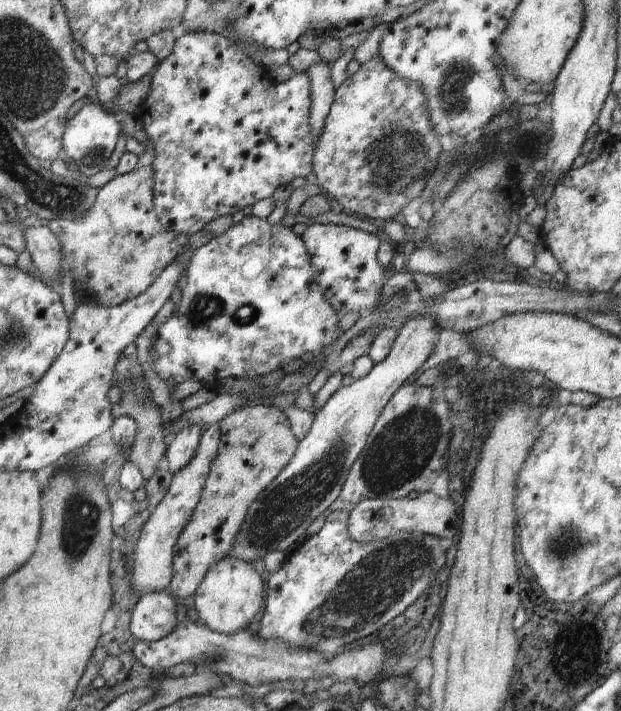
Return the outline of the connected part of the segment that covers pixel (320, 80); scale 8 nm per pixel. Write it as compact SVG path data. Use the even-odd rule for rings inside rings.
M320 61L312 64L305 71L310 79L311 105L309 121L315 144L319 139L320 131L323 129L335 93L332 78L330 77L330 69L331 65Z

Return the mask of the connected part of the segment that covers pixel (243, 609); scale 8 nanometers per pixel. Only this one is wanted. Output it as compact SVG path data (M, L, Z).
M226 555L208 569L194 593L194 604L200 622L222 634L234 634L248 628L252 619L264 608L264 583L261 575L245 560Z

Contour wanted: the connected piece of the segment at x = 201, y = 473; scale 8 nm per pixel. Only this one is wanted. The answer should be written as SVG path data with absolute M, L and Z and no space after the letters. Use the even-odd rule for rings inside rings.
M212 423L212 426L201 433L199 445L192 460L173 474L165 497L151 508L151 515L145 522L135 546L132 566L131 589L139 590L139 598L144 593L168 591L173 577L173 548L198 504L212 461L217 457L220 437L218 423Z

